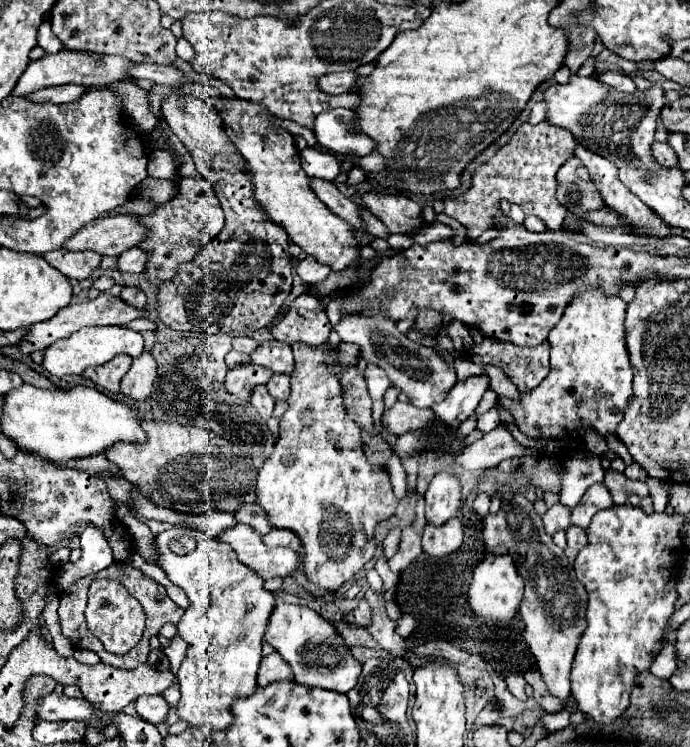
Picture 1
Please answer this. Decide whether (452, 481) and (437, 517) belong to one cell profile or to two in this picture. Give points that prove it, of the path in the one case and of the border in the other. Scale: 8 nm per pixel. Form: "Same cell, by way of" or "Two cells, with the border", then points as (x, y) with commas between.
Same cell, by way of (437, 500)

